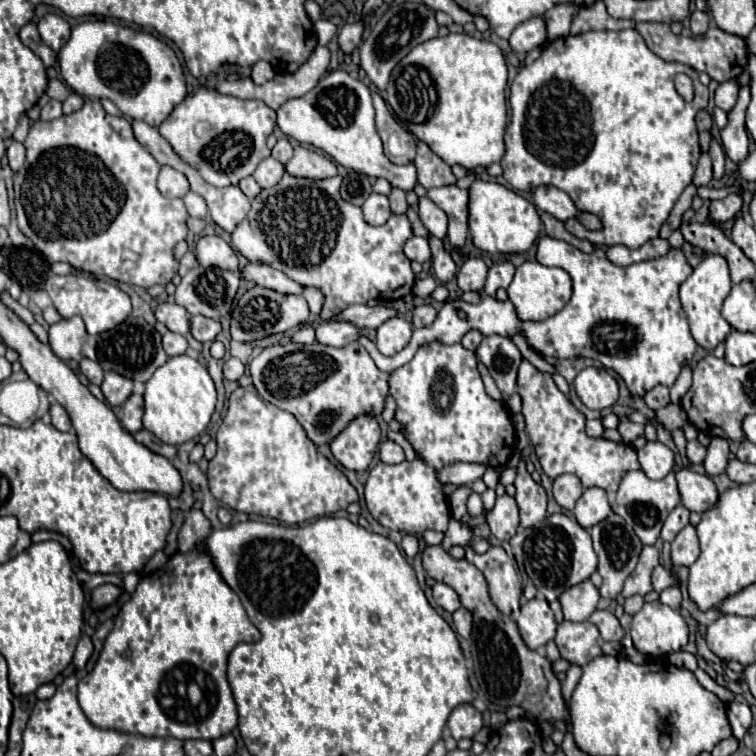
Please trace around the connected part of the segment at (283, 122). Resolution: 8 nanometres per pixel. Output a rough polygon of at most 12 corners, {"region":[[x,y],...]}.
{"region":[[345,70],[281,104],[289,138],[405,192],[413,164],[391,164],[371,92]]}

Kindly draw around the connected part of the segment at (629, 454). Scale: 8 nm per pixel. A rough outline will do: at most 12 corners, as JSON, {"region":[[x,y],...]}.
{"region":[[551,374],[517,378],[527,436],[547,476],[615,492],[635,448],[591,438]]}

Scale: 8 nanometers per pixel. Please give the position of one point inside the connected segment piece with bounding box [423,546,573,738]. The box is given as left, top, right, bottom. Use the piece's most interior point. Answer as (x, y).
(511, 674)

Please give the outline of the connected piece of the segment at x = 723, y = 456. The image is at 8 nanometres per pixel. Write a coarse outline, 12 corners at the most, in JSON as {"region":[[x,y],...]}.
{"region":[[711,438],[703,462],[707,476],[723,474],[729,460],[725,438]]}

